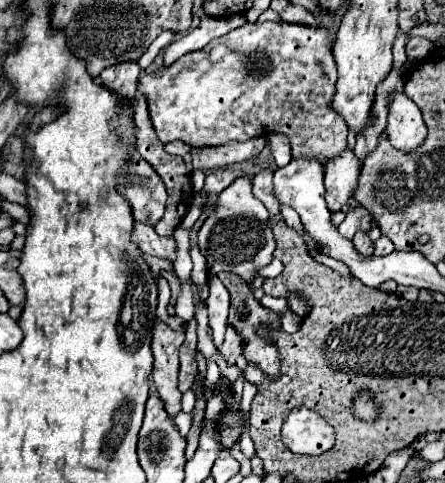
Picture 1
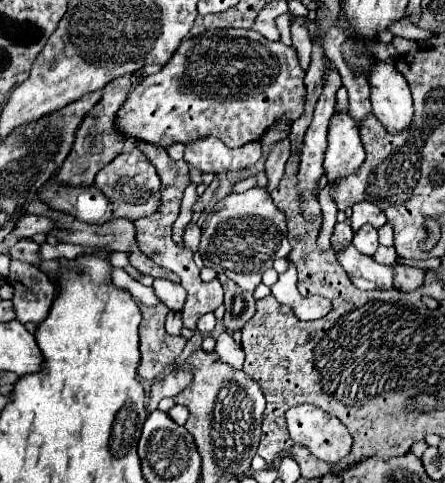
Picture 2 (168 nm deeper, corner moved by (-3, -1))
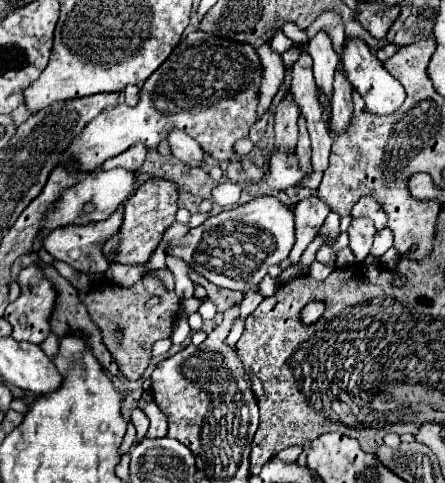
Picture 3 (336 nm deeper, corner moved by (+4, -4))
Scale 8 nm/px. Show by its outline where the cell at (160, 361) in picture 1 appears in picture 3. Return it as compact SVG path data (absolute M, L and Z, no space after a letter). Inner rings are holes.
M148 273L140 281L136 281L132 287L122 287L114 281L108 281L108 279L94 281L90 291L82 299L82 303L86 305L92 321L100 327L104 345L112 353L114 361L118 363L118 369L124 373L124 377L136 381L136 379L140 379L140 375L148 367L154 341L170 337L172 323L178 315L180 297L174 291L168 291L156 275ZM150 297L158 297L160 303L154 307L146 307L146 301ZM116 331L122 333L120 341L116 337Z

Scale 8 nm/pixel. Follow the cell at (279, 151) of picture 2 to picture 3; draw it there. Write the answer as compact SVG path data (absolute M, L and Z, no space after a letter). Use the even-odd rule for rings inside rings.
M282 101L282 103L276 105L276 113L274 113L276 149L296 147L298 117L300 117L300 109L298 109L298 105L294 101Z

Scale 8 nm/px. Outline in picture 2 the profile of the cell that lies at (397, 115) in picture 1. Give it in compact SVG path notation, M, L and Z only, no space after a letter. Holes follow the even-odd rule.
M377 62L375 68L371 68L369 84L373 114L377 120L387 132L403 132L413 116L413 98L407 80L393 64Z

